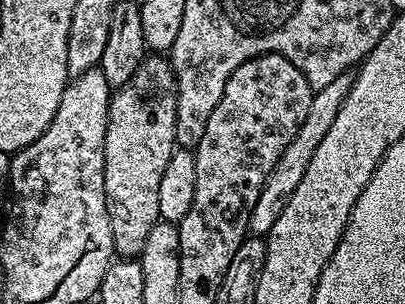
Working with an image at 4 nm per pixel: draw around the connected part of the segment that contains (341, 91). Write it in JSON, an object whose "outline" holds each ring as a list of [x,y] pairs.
{"outline":[[[347,74],[336,78],[336,82],[331,82],[329,86],[317,89],[311,95],[308,114],[305,116],[296,138],[292,138],[292,142],[288,142],[288,150],[284,150],[284,154],[280,154],[280,162],[276,162],[276,166],[272,166],[272,174],[268,174],[268,178],[264,182],[264,190],[260,190],[260,198],[256,198],[256,206],[252,206],[250,232],[255,237],[265,237],[272,230],[272,226],[276,226],[276,218],[280,218],[280,213],[284,211],[288,198],[292,198],[292,190],[296,190],[296,186],[300,186],[300,181],[303,180],[308,165],[312,162],[312,154],[316,154],[316,146],[320,146],[320,138],[324,138],[324,134],[328,134],[328,126],[332,126],[348,90],[353,85],[354,76]]]}

